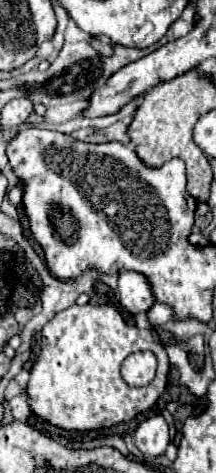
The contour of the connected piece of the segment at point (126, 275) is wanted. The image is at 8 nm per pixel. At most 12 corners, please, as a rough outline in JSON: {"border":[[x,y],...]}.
{"border":[[121,272],[119,304],[131,314],[155,304],[141,272]]}

